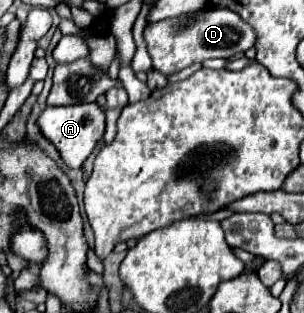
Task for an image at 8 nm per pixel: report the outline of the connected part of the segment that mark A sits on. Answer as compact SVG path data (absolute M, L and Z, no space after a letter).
M79 103L79 105L65 105L65 107L45 107L45 111L37 119L37 127L47 141L55 145L63 163L71 169L79 169L85 159L95 149L97 141L103 137L105 131L105 111L97 103Z

